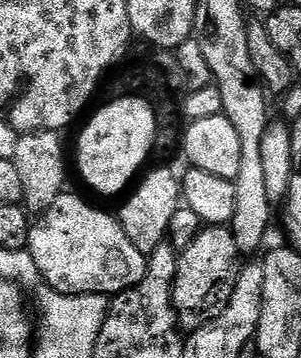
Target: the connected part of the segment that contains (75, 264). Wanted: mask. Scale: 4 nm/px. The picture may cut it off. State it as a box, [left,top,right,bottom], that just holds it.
[29,192,147,296]

